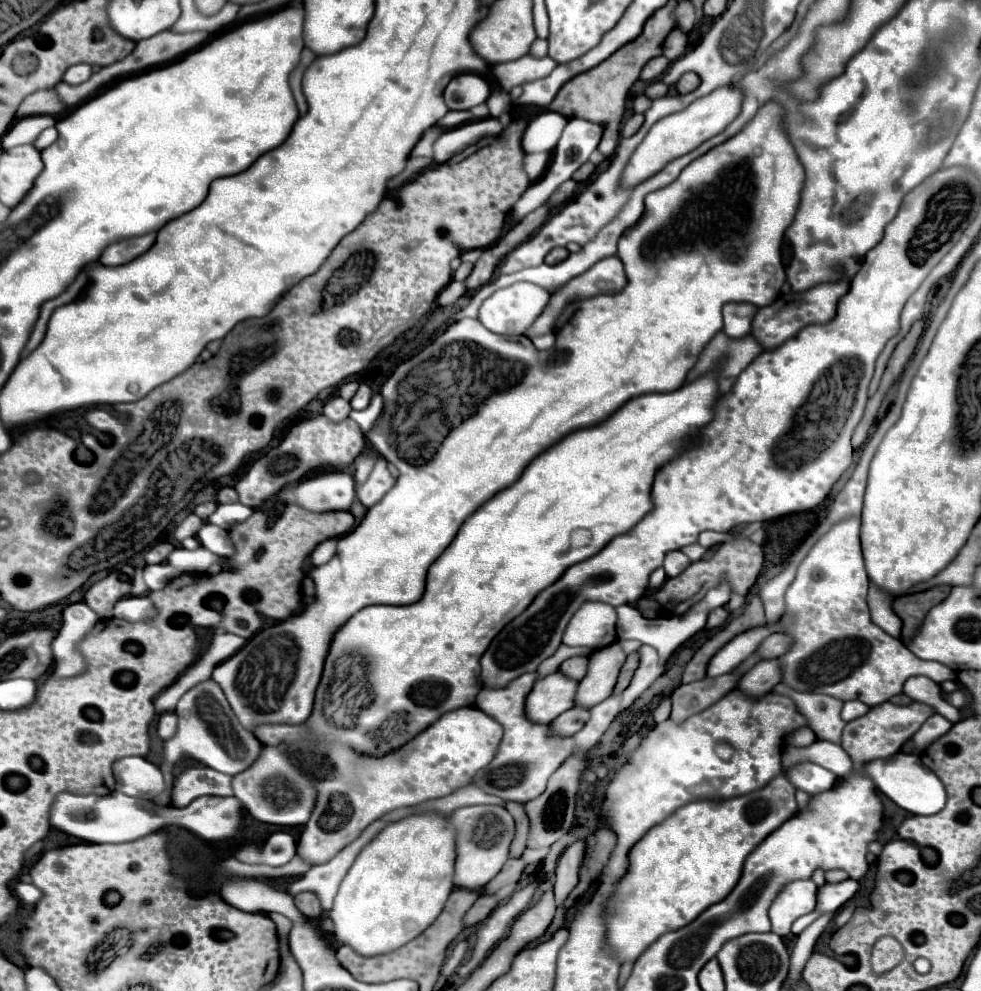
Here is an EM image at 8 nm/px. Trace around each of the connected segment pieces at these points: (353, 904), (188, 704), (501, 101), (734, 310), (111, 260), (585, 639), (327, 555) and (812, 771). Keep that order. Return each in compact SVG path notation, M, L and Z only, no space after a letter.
M439 813L411 815L385 827L347 871L335 903L327 913L339 943L359 955L391 953L421 935L453 891L455 831Z
M207 679L207 683L199 683L187 691L179 699L175 713L179 717L179 729L175 737L165 741L165 757L173 763L187 757L221 773L237 775L257 759L261 749L259 739L241 727L223 695L223 689L213 679Z
M504 91L492 92L486 101L486 104L489 107L490 117L499 118L503 112L508 110L510 102L509 93Z
M725 303L723 305L723 331L729 337L745 337L751 331L751 319L757 313L755 305L749 303Z
M147 233L141 237L129 237L121 239L117 243L111 243L99 257L103 265L123 265L145 253L155 243L155 233Z
M583 603L573 615L563 633L565 645L585 645L589 649L601 649L617 639L615 633L617 613L607 603Z
M335 537L321 541L321 543L313 549L313 553L311 553L313 565L323 565L323 563L327 563L327 561L335 555L335 545L337 545L337 539L335 539Z
M799 763L799 765L793 765L789 767L787 771L787 777L789 781L809 793L809 795L817 795L817 793L823 793L823 791L829 791L833 785L835 785L835 775L815 763Z

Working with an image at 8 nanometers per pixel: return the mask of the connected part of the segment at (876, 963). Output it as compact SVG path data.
M881 937L875 947L873 947L873 957L871 957L871 965L875 973L885 973L889 969L893 969L895 965L901 963L903 959L903 947L897 939L893 937Z

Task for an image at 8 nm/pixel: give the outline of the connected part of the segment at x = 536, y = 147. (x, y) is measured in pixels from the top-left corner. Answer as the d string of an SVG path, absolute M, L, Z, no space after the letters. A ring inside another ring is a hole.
M543 111L535 119L529 121L525 135L523 135L523 149L525 153L537 151L553 151L563 127L567 125L567 117L555 111Z

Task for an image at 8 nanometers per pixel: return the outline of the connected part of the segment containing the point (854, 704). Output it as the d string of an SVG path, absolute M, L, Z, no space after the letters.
M851 700L844 703L841 717L845 719L845 721L853 721L855 717L857 717L857 713L859 715L863 715L863 713L867 713L871 707L867 707L865 703L861 703L859 700Z

